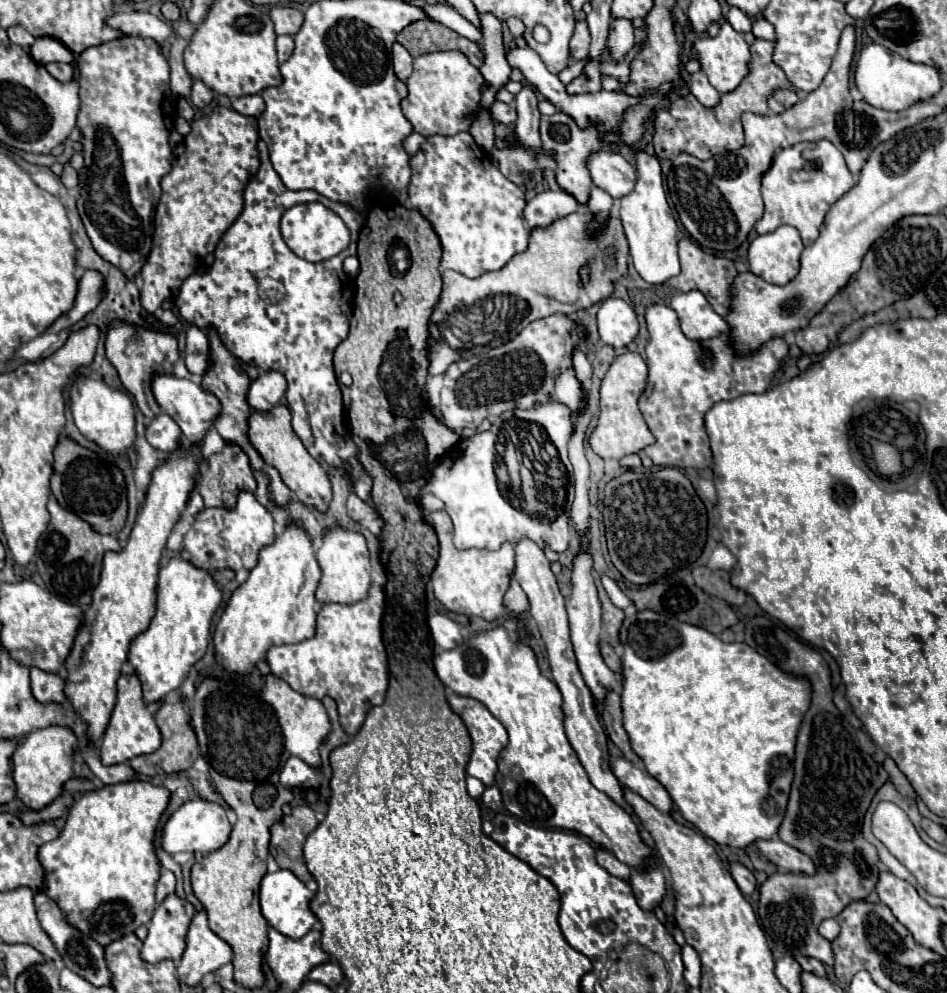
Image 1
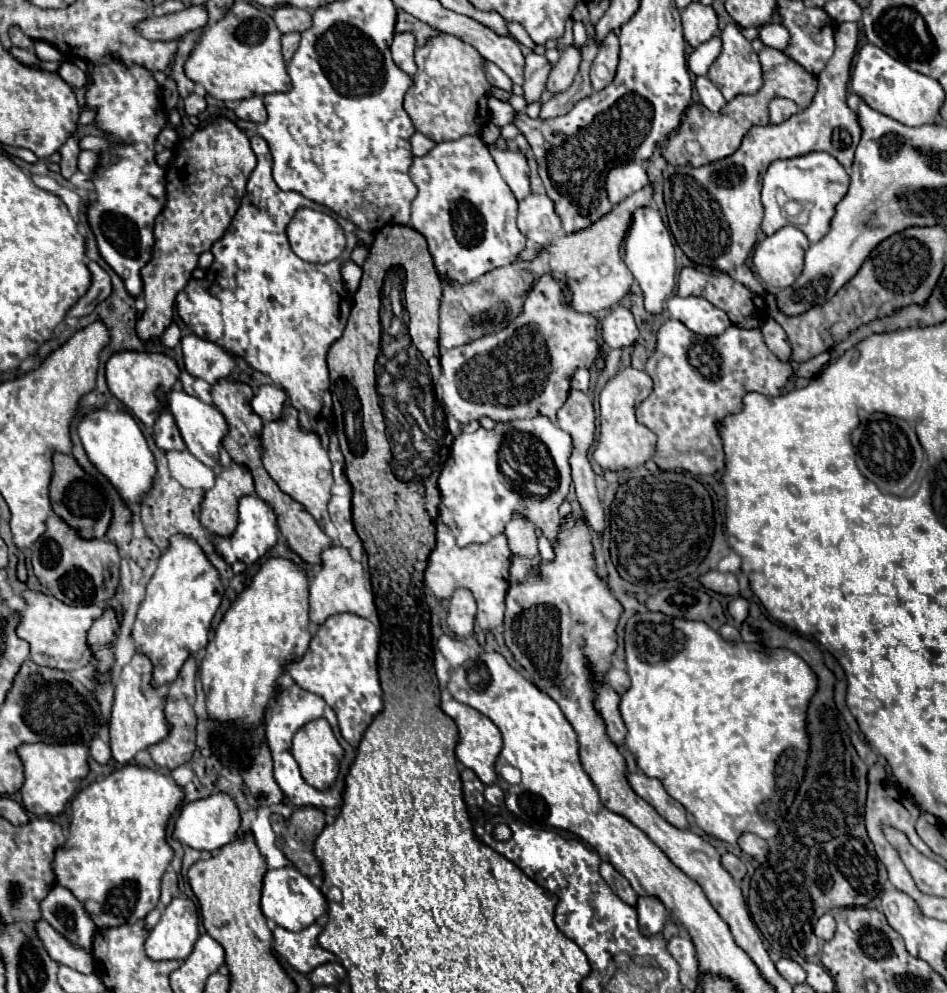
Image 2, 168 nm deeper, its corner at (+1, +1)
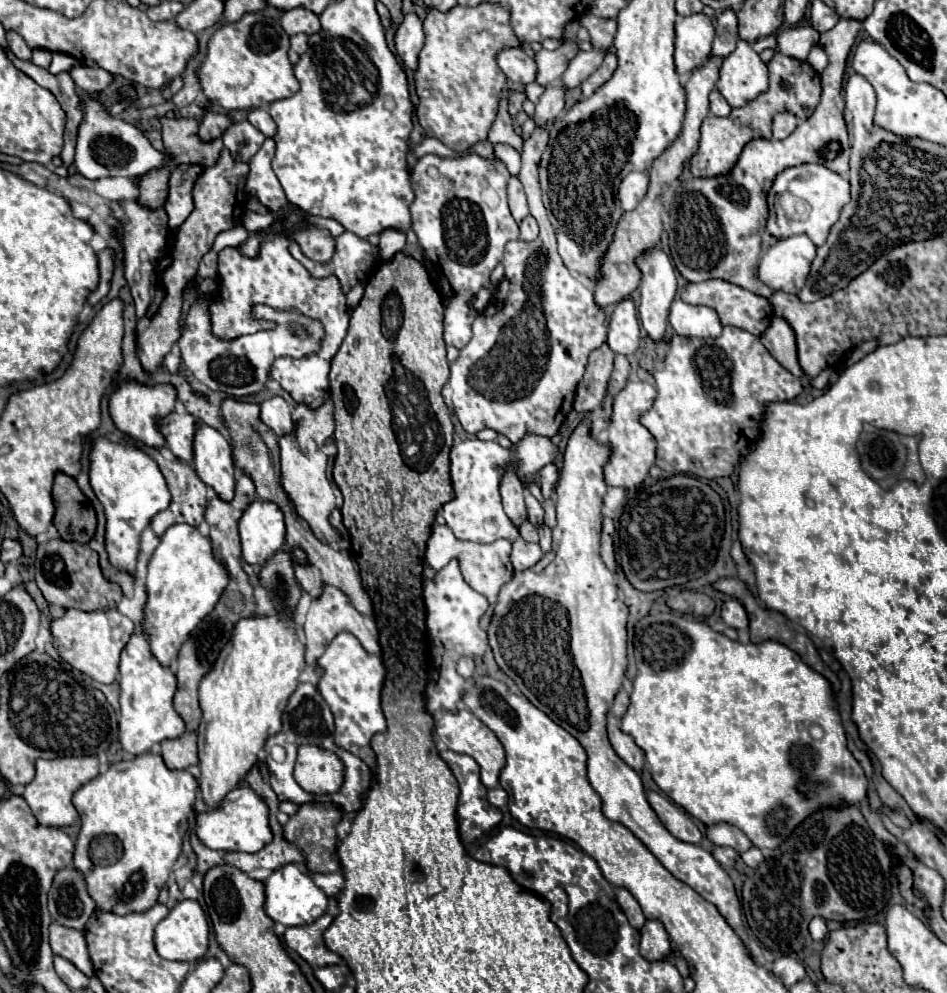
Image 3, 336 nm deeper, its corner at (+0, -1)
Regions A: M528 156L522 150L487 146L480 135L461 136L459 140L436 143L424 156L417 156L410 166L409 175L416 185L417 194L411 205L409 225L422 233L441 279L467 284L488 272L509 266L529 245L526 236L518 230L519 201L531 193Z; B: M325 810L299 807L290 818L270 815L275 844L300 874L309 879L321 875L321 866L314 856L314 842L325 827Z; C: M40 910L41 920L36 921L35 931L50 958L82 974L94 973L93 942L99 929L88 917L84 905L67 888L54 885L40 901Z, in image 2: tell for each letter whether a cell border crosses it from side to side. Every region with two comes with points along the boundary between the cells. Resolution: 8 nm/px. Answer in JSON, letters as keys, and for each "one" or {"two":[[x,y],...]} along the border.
{"A":{"two":[[489,146],[488,151],[499,174],[512,194],[519,200]]},"B":"one","C":{"two":[[41,919],[45,919],[73,946],[87,950],[91,954]]}}

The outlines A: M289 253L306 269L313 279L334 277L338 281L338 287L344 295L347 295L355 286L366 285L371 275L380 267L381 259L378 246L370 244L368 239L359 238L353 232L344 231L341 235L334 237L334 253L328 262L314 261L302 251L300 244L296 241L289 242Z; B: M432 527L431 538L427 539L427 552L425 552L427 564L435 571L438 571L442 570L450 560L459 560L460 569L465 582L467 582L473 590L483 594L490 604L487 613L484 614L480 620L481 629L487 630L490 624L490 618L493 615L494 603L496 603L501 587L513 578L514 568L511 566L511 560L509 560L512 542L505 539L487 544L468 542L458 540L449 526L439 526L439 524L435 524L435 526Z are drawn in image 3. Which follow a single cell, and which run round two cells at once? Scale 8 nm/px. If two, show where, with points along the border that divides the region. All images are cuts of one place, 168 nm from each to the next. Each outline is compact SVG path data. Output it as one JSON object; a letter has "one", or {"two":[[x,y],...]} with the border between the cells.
{"A":"one","B":"one"}

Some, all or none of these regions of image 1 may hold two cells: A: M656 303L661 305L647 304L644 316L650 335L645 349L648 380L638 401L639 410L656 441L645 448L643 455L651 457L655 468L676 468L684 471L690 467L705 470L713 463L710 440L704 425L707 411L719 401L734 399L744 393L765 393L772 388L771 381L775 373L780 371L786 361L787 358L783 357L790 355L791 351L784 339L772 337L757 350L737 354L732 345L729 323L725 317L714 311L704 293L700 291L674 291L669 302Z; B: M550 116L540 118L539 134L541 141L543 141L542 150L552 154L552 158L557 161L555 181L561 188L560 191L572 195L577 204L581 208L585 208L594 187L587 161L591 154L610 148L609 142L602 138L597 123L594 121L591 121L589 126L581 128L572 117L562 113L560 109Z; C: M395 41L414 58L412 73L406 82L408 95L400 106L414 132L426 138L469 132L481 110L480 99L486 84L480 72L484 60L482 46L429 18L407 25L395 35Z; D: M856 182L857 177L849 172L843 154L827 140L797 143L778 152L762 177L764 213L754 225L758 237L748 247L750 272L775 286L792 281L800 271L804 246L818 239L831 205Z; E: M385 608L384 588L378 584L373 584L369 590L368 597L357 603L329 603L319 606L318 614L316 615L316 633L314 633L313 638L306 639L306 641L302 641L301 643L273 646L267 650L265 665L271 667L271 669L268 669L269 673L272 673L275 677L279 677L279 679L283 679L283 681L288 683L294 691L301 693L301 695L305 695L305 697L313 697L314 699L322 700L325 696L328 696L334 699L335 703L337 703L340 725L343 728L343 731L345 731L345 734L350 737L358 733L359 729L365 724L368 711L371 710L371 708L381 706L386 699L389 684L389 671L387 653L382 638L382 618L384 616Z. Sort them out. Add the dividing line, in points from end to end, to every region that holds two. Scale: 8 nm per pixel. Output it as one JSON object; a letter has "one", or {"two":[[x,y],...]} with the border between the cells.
{"A":{"two":[[667,303],[678,317],[682,332],[691,339],[701,340],[729,332]]},"B":"one","C":{"two":[[414,58],[425,52],[453,49],[459,50],[479,68]]},"D":{"two":[[758,235],[770,232],[781,224],[790,224],[799,233],[801,242],[804,245]]},"E":"one"}

